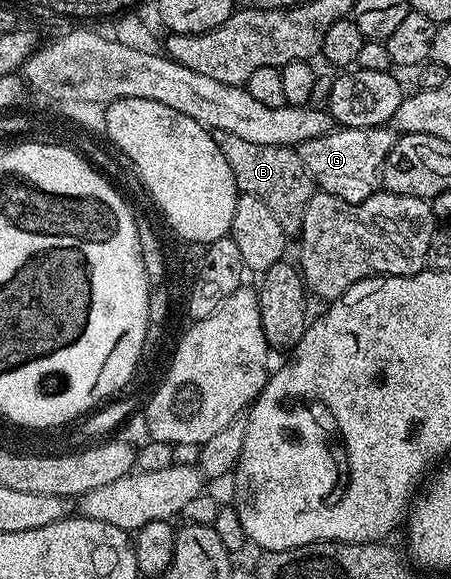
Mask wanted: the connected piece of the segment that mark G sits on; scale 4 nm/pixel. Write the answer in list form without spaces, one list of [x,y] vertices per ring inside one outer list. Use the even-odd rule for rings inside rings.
[[[344,126],[298,147],[299,155],[318,189],[346,202],[363,202],[381,186],[385,156],[393,148],[397,134],[387,126],[349,128]]]

